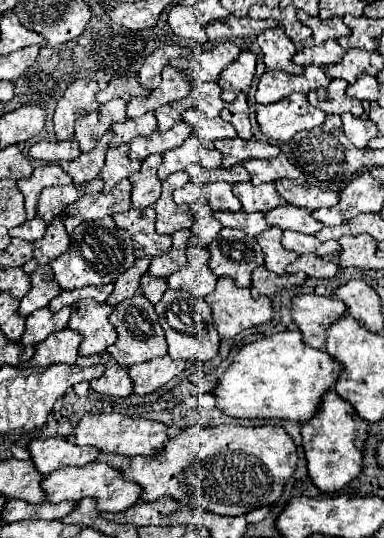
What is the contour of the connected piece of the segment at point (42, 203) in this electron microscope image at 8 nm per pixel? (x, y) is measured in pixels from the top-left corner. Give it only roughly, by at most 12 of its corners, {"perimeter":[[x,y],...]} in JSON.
{"perimeter":[[102,178],[88,184],[50,186],[38,198],[38,216],[50,224],[74,198],[102,192]]}

